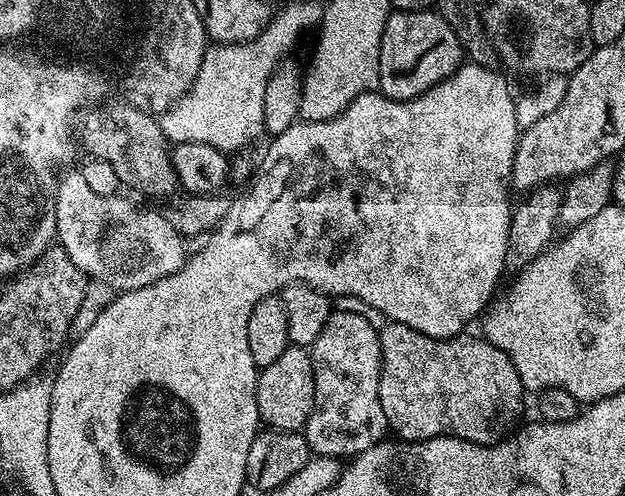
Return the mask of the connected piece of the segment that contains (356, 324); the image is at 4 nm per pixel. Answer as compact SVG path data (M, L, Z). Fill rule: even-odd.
M333 310L331 319L326 321L326 329L322 329L322 333L318 333L318 341L312 343L310 354L314 369L314 409L302 432L309 443L311 454L343 460L344 455L355 457L366 453L366 449L385 442L389 429L386 413L382 413L382 401L378 397L382 365L378 328L370 325L366 317L358 317L358 313Z

